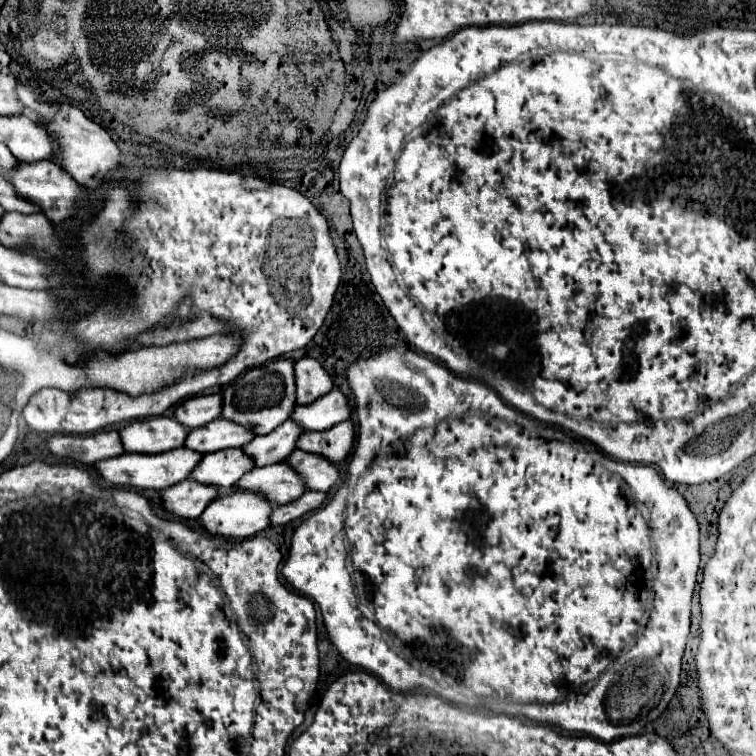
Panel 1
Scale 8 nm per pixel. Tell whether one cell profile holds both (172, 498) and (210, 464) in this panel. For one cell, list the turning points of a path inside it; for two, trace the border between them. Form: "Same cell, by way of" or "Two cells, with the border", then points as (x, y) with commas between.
Two cells, with the border (190, 478), (194, 479), (195, 481), (198, 481), (199, 483), (204, 483), (207, 485), (216, 485), (217, 487), (219, 487), (220, 494)

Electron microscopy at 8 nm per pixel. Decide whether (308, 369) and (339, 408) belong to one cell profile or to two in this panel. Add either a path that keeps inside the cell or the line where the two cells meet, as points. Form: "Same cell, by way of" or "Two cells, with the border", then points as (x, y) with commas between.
Two cells, with the border (298, 404), (302, 406), (310, 405), (319, 397), (323, 397), (323, 395), (332, 391), (334, 387)

